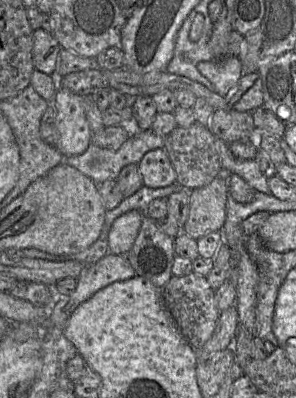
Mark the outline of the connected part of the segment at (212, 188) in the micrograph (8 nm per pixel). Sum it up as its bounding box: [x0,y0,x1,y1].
[182,177,228,240]

